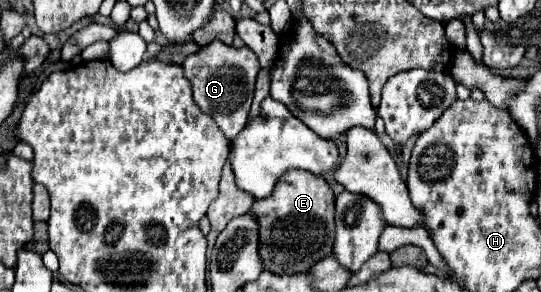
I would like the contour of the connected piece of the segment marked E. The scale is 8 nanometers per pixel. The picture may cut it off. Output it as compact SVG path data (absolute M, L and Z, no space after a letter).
M290 170L280 178L272 196L268 196L264 200L256 200L250 212L256 214L258 222L260 222L260 258L262 258L264 270L270 270L274 274L308 272L312 268L312 264L316 264L320 258L324 258L326 254L332 252L334 194L322 176L314 176L304 170Z

